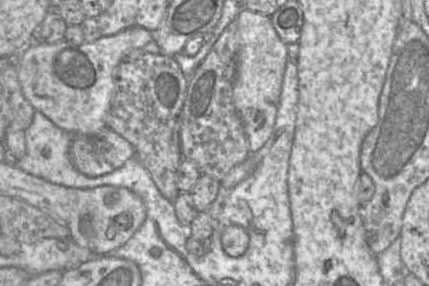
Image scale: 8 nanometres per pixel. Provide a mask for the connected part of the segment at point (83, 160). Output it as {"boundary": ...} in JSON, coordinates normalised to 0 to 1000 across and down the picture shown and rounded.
{"boundary":[[[256,448],[214,476],[168,476],[161,517],[168,573],[207,619],[256,605],[315,545],[303,497]]]}

